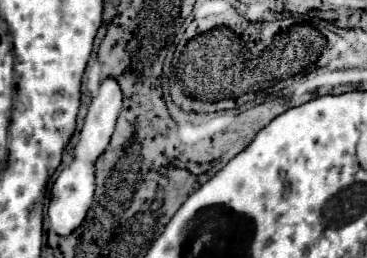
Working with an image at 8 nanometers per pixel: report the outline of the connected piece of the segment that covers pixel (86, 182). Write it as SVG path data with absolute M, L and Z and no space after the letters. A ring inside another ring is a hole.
M103 81L97 95L93 97L91 105L89 105L89 113L85 117L85 123L83 123L83 129L79 133L79 141L73 149L73 161L59 173L57 181L53 183L53 189L51 189L51 201L49 201L49 223L51 223L51 229L59 235L69 235L73 229L77 229L91 203L93 203L93 191L95 191L95 163L97 159L103 155L103 151L107 149L109 145L109 139L113 135L113 129L115 129L115 121L117 121L117 115L121 111L121 89L117 85L117 81Z

